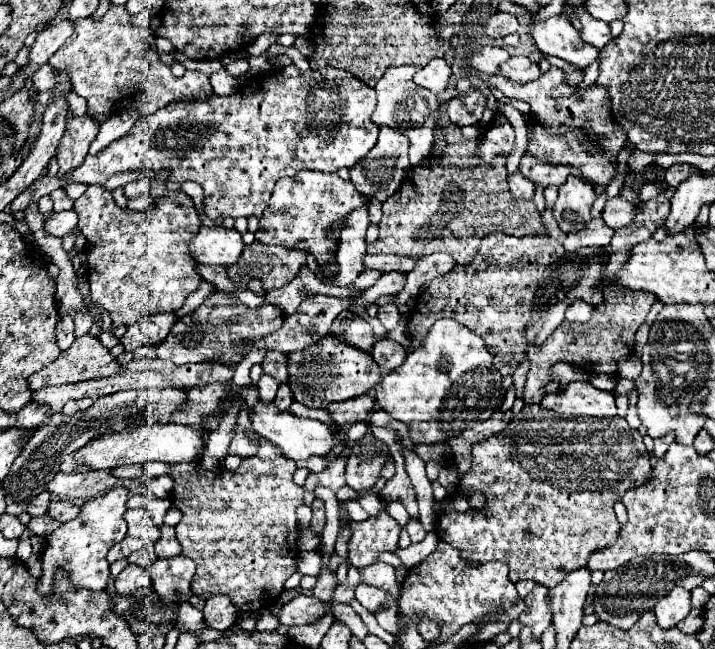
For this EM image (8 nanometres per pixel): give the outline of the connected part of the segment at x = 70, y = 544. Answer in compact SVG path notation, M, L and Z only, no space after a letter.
M113 487L107 493L87 501L75 519L61 523L61 527L57 527L53 535L49 535L47 547L43 553L43 575L37 587L41 595L51 591L53 573L57 567L63 567L69 573L71 583L75 587L87 587L93 591L105 589L109 579L109 563L105 555L109 547L113 547L113 543L119 543L127 533L127 523L123 519L127 511L127 505L125 505L127 497L129 497L129 491L125 487Z

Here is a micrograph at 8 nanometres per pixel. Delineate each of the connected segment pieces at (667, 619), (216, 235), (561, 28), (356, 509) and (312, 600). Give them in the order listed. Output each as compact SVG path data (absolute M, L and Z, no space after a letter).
M673 589L669 591L663 599L659 599L659 603L655 605L655 615L657 615L657 623L663 629L671 629L675 627L681 619L687 617L691 609L691 599L689 599L689 591L685 589Z
M201 227L191 243L191 251L197 263L229 267L239 261L245 243L237 229L225 227Z
M561 15L537 23L531 31L531 37L541 53L561 57L581 69L595 61L595 47L585 43L577 29Z
M343 501L340 502L340 506L344 511L351 516L353 521L364 521L369 518L367 512L360 506L357 501Z
M299 595L287 607L281 609L278 619L284 625L305 625L317 619L319 615L323 615L323 611L325 611L325 603L317 601L317 597Z

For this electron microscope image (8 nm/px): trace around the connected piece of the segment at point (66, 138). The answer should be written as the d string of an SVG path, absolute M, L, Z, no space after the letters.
M88 115L73 116L67 122L65 133L57 145L57 155L55 155L61 175L81 165L97 131L99 131L99 123Z

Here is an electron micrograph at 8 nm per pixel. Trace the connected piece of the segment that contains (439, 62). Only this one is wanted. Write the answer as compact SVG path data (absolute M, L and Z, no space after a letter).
M443 57L431 59L425 67L421 67L415 73L415 83L421 87L427 87L429 91L433 91L435 95L439 95L447 85L449 85L449 77L451 77L451 69L445 63Z

